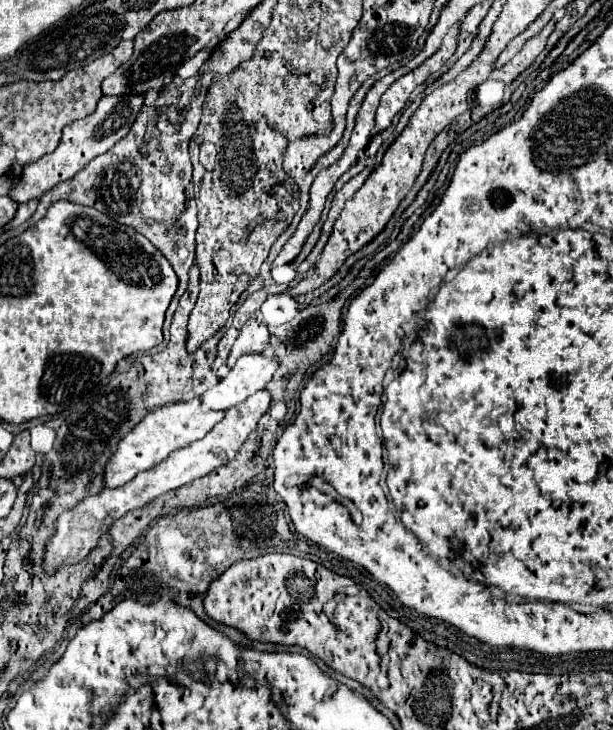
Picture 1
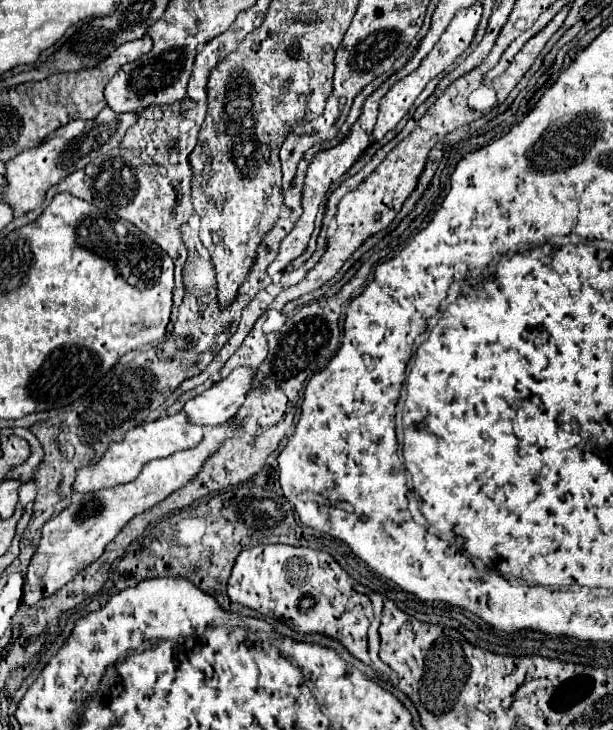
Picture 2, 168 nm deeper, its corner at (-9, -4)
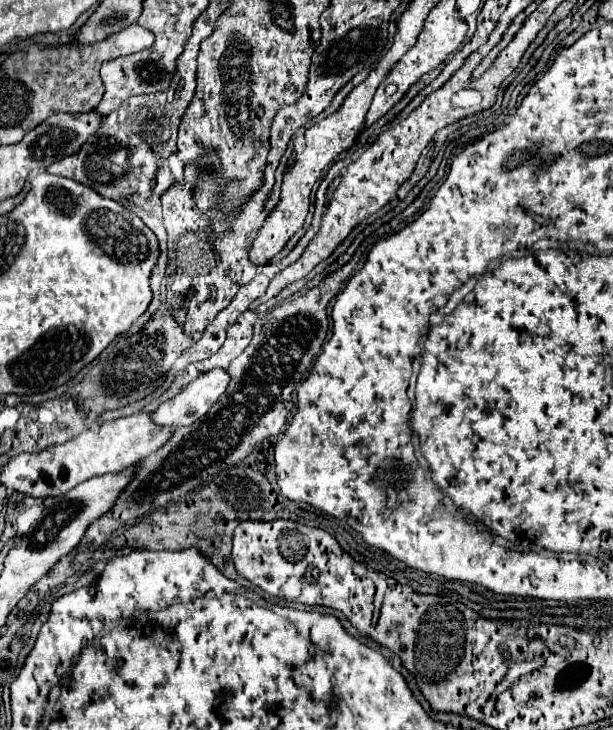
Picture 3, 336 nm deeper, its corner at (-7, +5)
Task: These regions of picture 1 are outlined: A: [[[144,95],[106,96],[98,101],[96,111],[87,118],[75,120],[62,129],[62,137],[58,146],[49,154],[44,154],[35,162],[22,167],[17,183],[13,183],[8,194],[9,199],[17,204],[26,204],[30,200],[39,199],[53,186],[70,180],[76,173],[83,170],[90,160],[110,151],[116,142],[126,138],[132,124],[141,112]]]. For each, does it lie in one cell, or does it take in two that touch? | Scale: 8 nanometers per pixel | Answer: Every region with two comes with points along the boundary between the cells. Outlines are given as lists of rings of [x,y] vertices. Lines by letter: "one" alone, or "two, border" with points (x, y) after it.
A: one

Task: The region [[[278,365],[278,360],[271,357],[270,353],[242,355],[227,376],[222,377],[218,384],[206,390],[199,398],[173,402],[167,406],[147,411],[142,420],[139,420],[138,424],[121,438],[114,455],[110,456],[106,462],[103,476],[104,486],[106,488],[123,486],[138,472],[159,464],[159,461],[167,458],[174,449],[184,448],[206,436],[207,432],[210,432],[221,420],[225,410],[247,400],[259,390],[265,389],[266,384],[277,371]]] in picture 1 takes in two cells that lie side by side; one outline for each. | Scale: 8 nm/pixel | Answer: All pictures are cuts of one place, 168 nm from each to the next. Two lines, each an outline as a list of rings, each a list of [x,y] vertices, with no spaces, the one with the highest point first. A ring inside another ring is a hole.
[[[270,353],[240,356],[226,377],[199,396],[204,410],[225,411],[263,390],[278,369],[278,360]]]
[[[199,398],[173,402],[159,408],[147,411],[142,420],[134,425],[130,432],[121,438],[104,466],[104,486],[106,488],[118,488],[126,481],[132,480],[138,472],[152,468],[169,456],[174,449],[184,448],[190,443],[206,436],[214,425],[223,417],[223,411],[204,410],[199,403]]]

